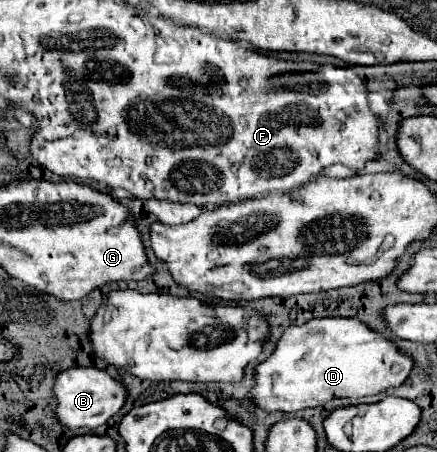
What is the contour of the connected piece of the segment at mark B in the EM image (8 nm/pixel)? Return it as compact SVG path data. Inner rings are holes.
M70 367L54 379L54 415L58 423L66 429L96 429L104 425L112 415L120 411L126 399L126 389L122 383L114 381L108 373L96 367Z

